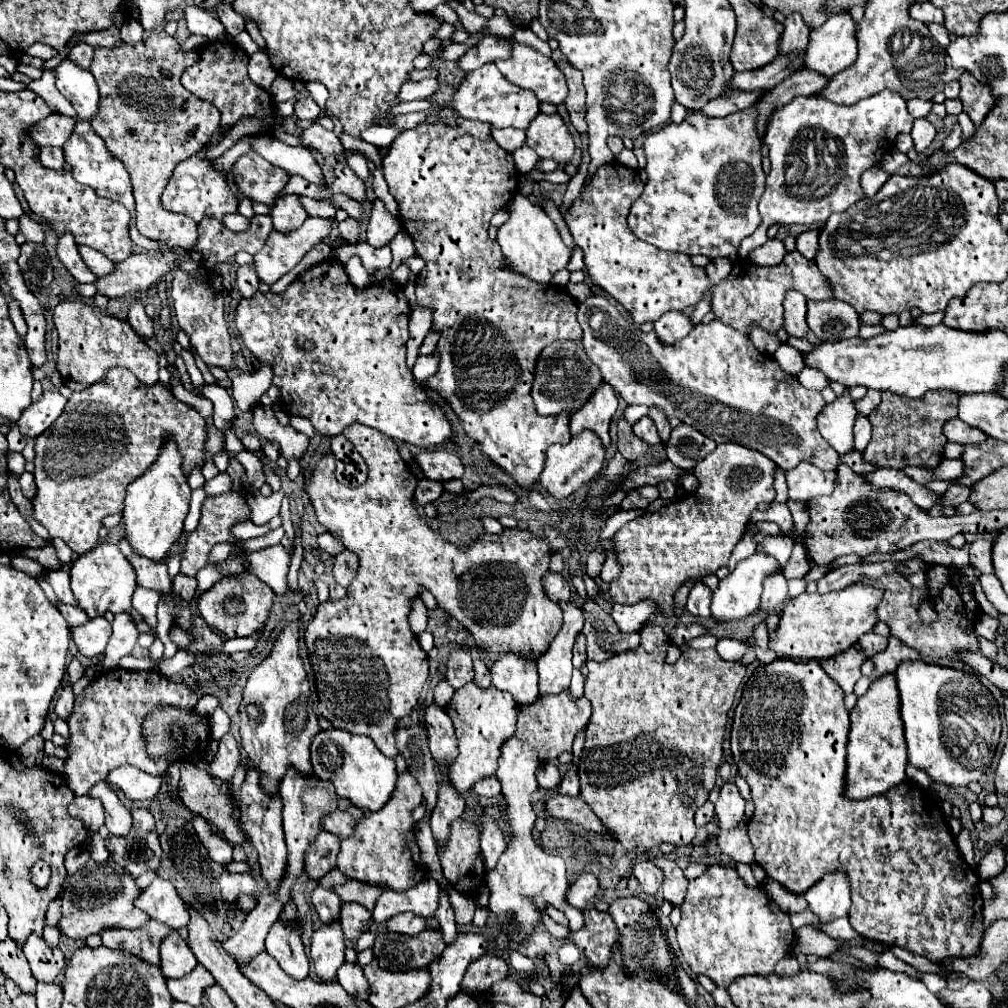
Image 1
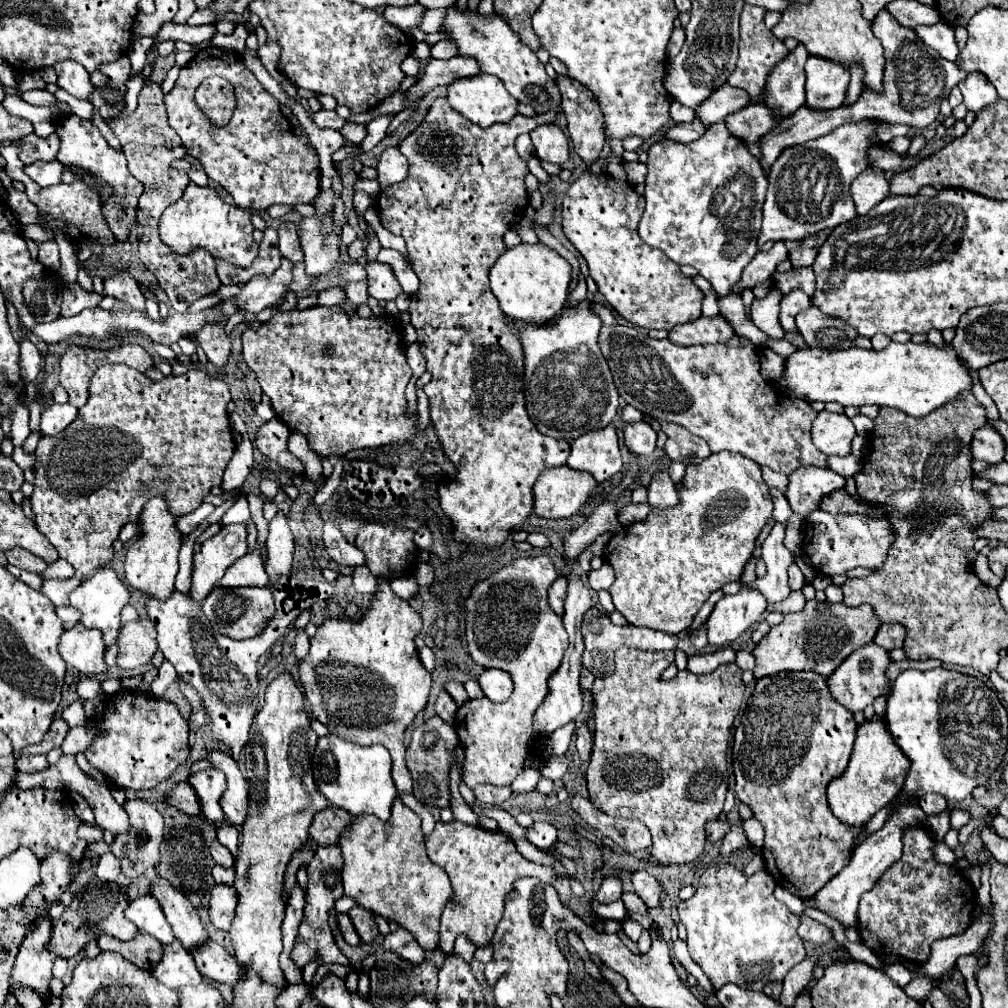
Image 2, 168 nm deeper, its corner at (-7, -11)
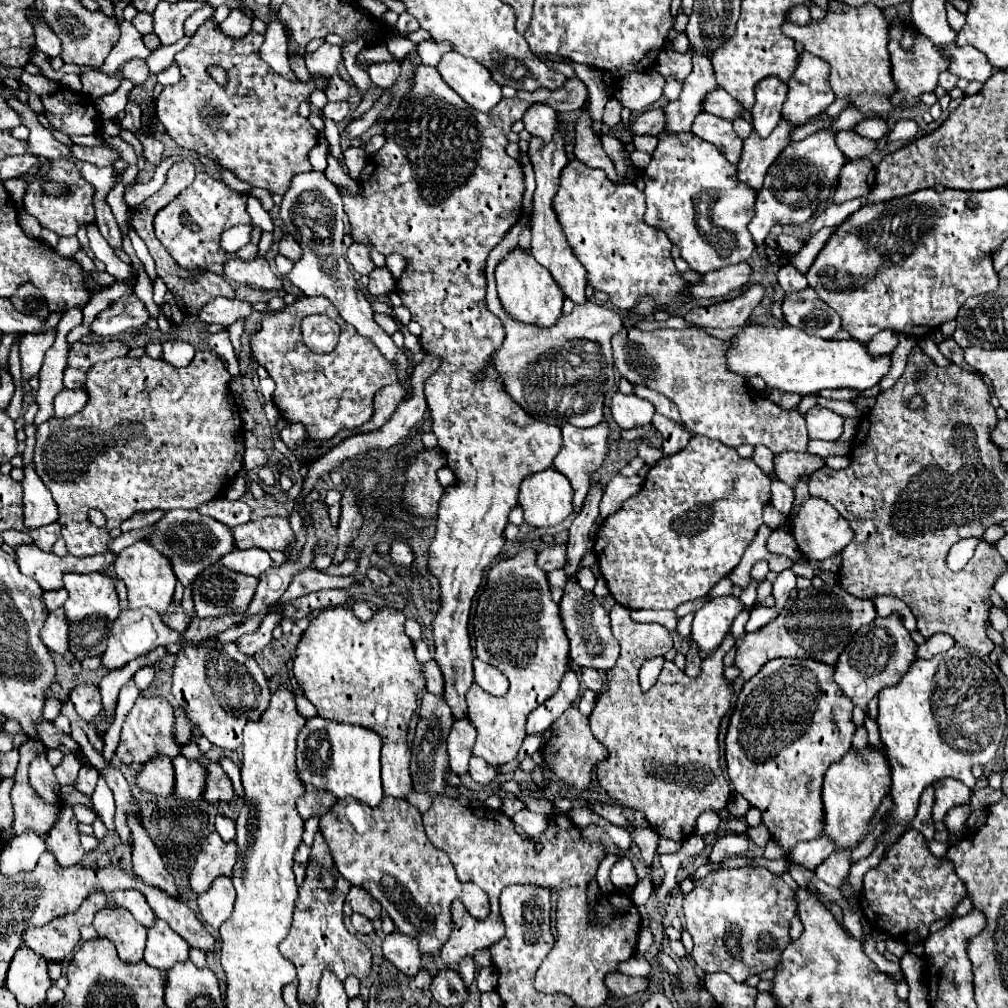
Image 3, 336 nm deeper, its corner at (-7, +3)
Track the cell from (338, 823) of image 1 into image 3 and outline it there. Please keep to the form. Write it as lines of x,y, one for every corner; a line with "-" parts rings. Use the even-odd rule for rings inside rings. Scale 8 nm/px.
308,786
304,790
304,794
296,800
296,808
300,812
300,816
304,820
308,820
310,816
322,816
326,814
336,802
334,794
328,794
326,790
316,790
312,786

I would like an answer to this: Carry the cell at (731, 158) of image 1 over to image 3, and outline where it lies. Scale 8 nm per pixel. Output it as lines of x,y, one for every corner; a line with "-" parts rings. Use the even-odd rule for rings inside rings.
662,132
642,178
646,182
646,224
664,230
694,272
712,272
750,258
756,246
748,232
748,222
752,220
756,194
746,186
736,186
736,166
728,166
716,146
696,138
692,132

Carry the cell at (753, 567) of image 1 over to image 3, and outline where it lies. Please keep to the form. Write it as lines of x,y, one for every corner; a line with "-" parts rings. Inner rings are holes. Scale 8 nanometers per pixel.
722,596
706,602
692,622
690,638
702,652
714,652
728,634
732,620
744,610
744,604
736,596

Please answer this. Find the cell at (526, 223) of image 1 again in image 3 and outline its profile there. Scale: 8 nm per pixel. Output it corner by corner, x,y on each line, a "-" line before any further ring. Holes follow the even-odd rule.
516,248
512,254
506,256
506,260
498,264
496,286
498,286
498,298
502,302
502,308
518,322
550,328
562,316
564,294
560,294
560,290
556,288
556,280
544,266
540,266
532,258
532,254
524,254
524,250
520,248

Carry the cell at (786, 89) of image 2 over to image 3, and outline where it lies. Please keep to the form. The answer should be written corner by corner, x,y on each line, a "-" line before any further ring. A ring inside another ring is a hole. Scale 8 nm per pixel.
766,78
756,86
756,104
752,108
752,126
760,138
770,136
770,132
780,122
780,110
786,100
788,86
778,82
778,78

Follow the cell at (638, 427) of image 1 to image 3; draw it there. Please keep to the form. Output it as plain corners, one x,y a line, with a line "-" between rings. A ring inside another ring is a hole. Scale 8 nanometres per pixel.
616,392
612,396
610,410
612,418
620,428
646,426
652,422
652,416
656,414
654,406
648,400
642,400
636,394
622,394
622,392

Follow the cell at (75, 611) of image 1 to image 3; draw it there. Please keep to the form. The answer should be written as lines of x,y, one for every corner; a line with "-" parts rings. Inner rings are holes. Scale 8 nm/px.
60,588
60,590
50,590
50,592
44,592
44,594
42,594
42,600
44,600
44,604
46,604
46,608
48,608
50,612
56,610
56,608
60,608
66,598
68,598
68,594
66,594
64,588

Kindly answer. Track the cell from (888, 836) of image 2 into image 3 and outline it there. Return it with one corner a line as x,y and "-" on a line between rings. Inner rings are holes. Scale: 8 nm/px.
954,646
930,660
916,660
896,686
880,690
876,722
892,774
890,796
894,806
886,828
892,822
904,822
906,826
916,816
922,790
936,780
950,776
974,790
976,778
970,768
994,760
1004,736
1002,686
984,658

